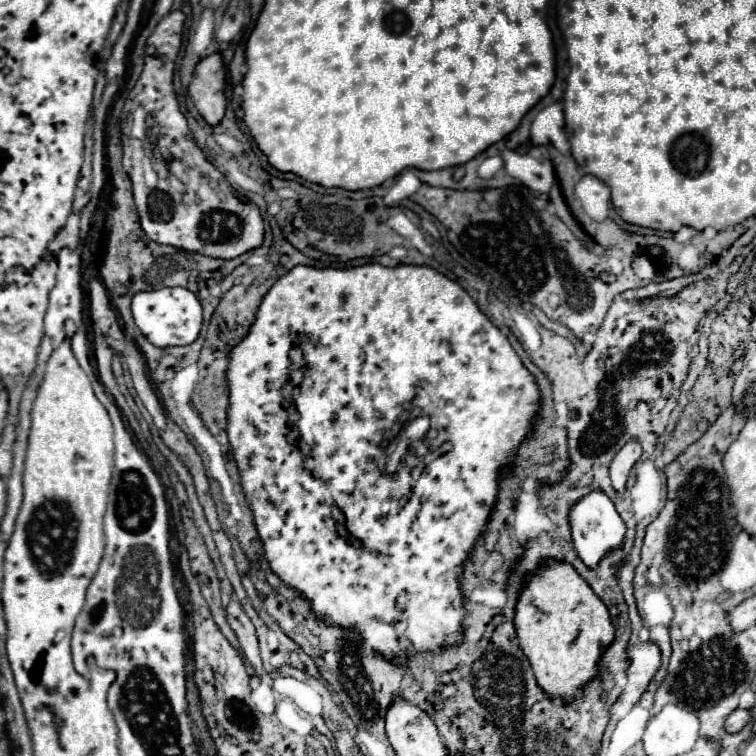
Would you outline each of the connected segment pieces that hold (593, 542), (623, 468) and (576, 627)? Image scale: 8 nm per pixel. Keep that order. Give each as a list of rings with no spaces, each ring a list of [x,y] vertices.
[[[594,491],[594,493],[586,495],[584,499],[580,499],[574,505],[574,509],[570,511],[570,525],[572,525],[572,541],[574,541],[574,547],[576,547],[580,559],[584,561],[586,567],[596,569],[600,565],[600,561],[610,551],[624,547],[626,525],[620,519],[620,515],[616,513],[614,503],[610,501],[610,497],[604,495],[602,491]]]
[[[628,441],[614,457],[614,461],[610,463],[610,479],[616,491],[624,491],[628,477],[634,469],[634,465],[638,463],[638,459],[642,457],[642,447],[636,441]]]
[[[548,561],[526,585],[516,605],[516,633],[540,689],[552,699],[572,701],[598,679],[602,653],[614,643],[614,625],[602,599],[568,563]]]

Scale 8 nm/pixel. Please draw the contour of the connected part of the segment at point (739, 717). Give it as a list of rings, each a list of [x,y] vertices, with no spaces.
[[[736,709],[734,713],[730,713],[730,717],[726,719],[726,731],[728,733],[738,733],[738,731],[742,731],[744,727],[746,727],[746,723],[750,721],[750,711],[746,711],[746,709]]]

